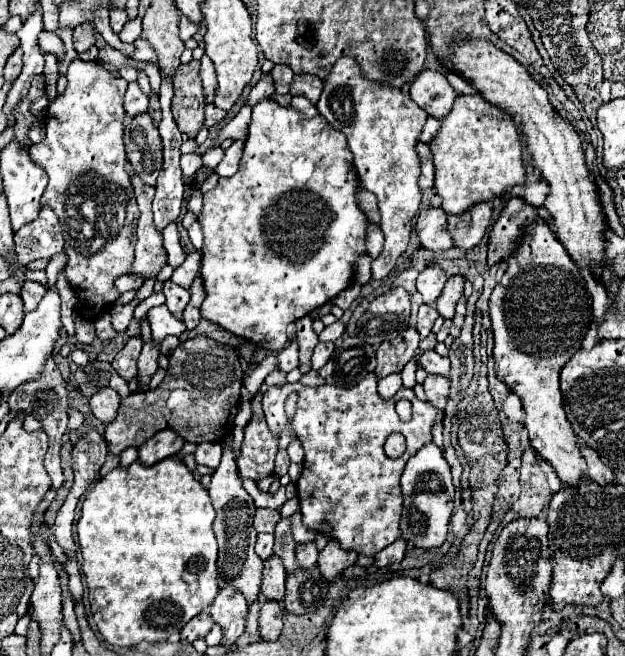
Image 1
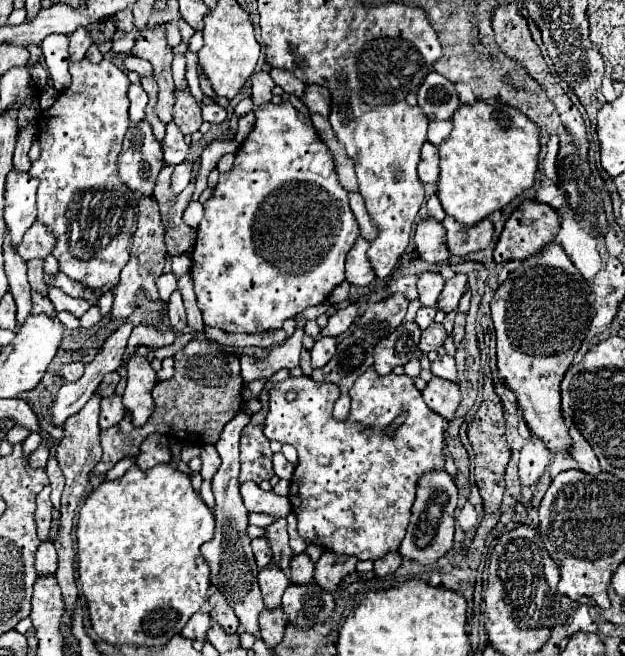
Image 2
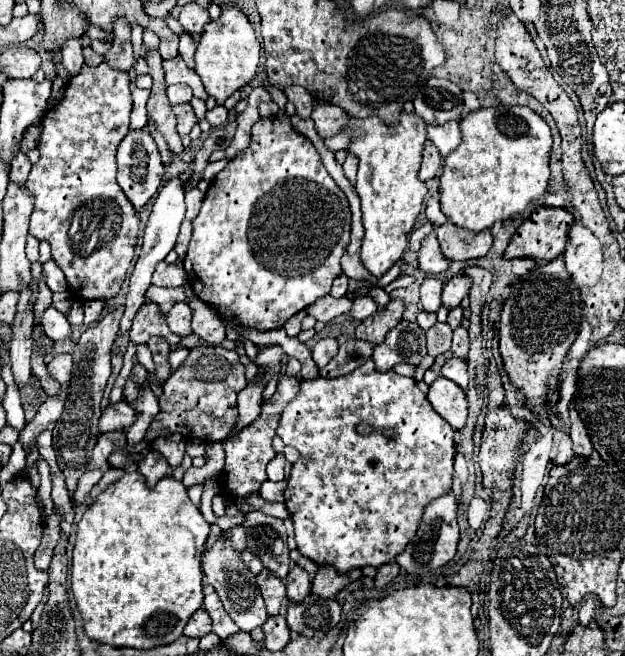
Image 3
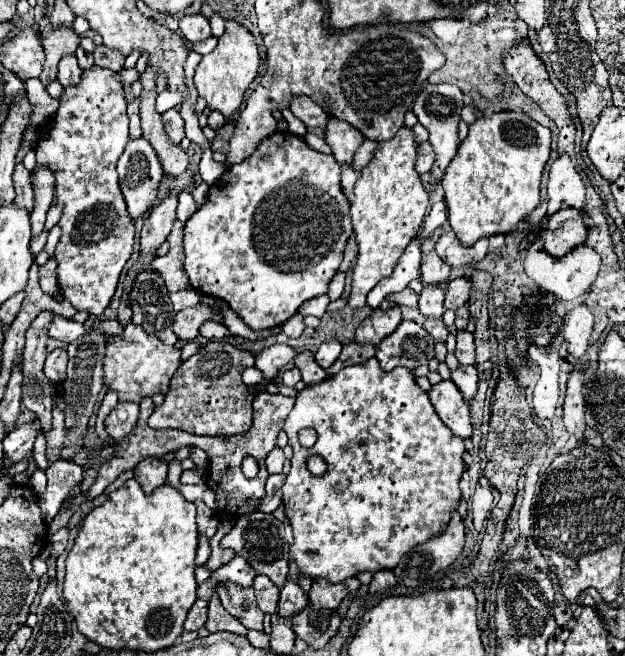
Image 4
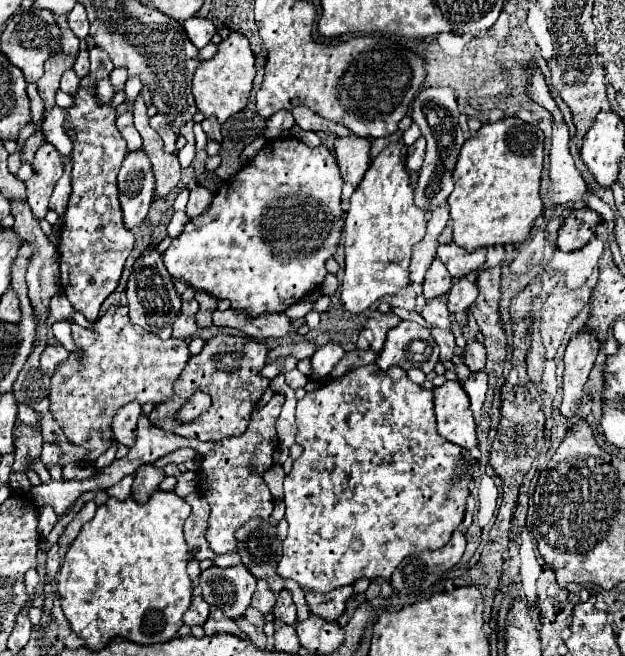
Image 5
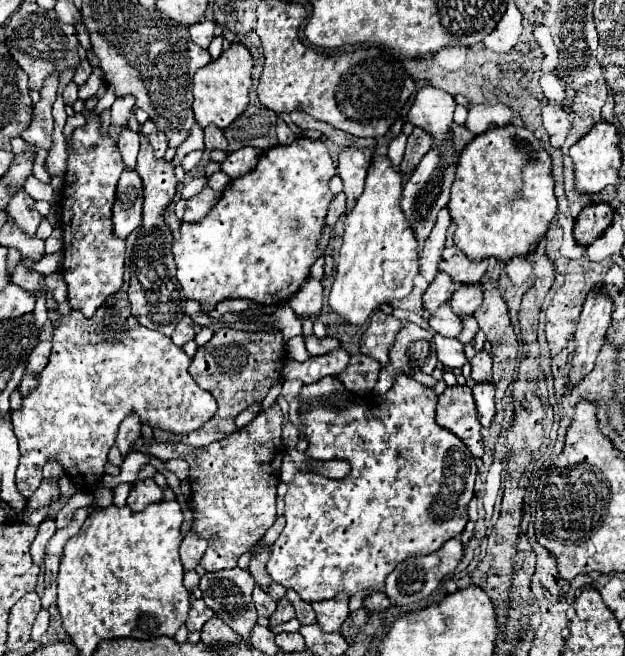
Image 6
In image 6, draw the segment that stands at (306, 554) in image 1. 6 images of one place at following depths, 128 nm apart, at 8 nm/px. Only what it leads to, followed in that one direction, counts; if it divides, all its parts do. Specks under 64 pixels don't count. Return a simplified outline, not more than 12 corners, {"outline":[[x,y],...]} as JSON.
{"outline":[[288,598],[278,600],[278,608],[270,616],[270,626],[284,624],[294,618]]}

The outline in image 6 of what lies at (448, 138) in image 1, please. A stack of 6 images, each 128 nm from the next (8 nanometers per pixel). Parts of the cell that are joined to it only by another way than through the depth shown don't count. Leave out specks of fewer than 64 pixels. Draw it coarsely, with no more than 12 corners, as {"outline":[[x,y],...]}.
{"outline":[[496,126],[448,210],[470,260],[526,256],[556,216],[550,156]]}

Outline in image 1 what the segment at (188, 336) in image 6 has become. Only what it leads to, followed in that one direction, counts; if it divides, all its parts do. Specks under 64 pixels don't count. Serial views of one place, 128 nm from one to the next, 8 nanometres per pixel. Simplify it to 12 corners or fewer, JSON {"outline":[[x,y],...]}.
{"outline":[[174,282],[164,284],[164,296],[178,320],[190,300],[188,290]]}

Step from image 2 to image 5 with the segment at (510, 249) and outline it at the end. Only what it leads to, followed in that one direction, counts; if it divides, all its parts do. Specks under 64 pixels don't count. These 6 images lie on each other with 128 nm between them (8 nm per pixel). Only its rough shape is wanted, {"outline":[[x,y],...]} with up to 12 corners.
{"outline":[[590,208],[572,210],[558,230],[556,248],[586,246],[602,218]]}

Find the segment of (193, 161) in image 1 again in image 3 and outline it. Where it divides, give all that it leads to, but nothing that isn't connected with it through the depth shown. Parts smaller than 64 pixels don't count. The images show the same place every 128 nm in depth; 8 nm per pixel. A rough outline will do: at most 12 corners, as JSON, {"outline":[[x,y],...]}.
{"outline":[[168,180],[146,222],[118,336],[144,304],[156,264],[184,220],[182,180]]}

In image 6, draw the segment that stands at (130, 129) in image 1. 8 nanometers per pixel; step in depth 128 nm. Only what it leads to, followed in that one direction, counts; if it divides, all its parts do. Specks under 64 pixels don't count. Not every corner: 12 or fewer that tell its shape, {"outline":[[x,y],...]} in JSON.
{"outline":[[136,170],[120,176],[114,232],[126,238],[142,222],[144,188]]}

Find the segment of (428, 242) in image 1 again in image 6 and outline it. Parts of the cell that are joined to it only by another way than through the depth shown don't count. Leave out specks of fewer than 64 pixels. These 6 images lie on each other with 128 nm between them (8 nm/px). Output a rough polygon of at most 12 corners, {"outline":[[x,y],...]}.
{"outline":[[438,270],[422,300],[424,310],[434,312],[450,300],[454,280]]}

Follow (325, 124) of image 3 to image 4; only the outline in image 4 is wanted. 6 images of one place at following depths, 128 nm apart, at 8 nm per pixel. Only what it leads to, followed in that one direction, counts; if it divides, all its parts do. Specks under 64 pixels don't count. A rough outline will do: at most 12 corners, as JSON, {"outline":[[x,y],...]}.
{"outline":[[330,116],[324,140],[338,164],[352,164],[364,136],[352,124]]}

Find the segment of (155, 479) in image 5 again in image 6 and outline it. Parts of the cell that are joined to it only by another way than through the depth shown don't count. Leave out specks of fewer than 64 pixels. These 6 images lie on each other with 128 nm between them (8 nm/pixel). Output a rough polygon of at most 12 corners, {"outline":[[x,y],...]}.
{"outline":[[154,478],[138,480],[128,496],[132,512],[162,500]]}

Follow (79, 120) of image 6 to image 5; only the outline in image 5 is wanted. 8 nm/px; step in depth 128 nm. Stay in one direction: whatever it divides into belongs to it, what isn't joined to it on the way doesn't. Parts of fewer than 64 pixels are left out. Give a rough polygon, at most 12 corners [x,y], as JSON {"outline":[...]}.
{"outline":[[64,158],[64,176],[56,184],[50,210],[62,216],[70,196],[70,158]]}

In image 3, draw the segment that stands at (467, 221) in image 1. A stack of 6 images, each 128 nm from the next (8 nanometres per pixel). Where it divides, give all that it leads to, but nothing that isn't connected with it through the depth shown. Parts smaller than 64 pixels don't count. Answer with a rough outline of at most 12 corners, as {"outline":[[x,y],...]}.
{"outline":[[452,222],[436,228],[448,260],[486,256],[490,230],[470,232]]}

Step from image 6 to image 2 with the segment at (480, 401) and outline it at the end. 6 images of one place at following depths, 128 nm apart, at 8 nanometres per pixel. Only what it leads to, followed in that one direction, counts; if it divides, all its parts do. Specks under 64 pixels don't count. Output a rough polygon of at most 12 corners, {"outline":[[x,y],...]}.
{"outline":[[444,354],[430,366],[432,374],[456,382],[456,362]]}

